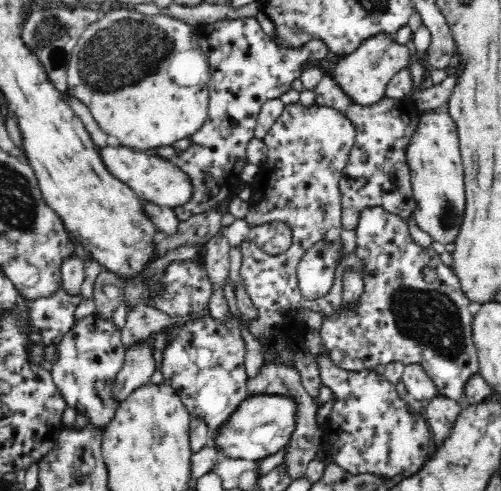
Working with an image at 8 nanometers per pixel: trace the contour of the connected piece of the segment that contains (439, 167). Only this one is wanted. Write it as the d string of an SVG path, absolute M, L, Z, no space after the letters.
M446 107L420 113L417 133L411 140L406 158L411 171L411 186L417 208L414 221L434 241L455 243L462 227L466 207L465 173L459 149L457 126Z

